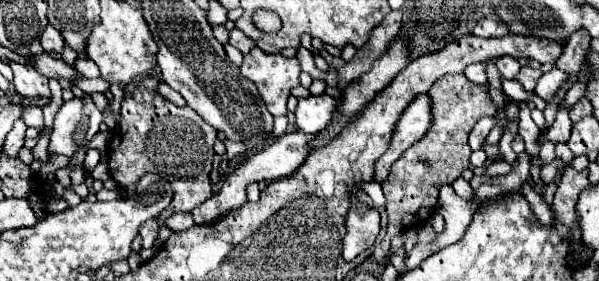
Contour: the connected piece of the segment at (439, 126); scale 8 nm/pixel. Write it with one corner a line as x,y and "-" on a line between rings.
446,74
442,76
430,90
430,112
432,126
430,130
414,142
390,168
388,178
382,182
382,190
386,196
386,212
388,226
384,242
372,252
374,262
382,262
390,252
390,238
394,234
404,232
410,226
420,226
430,218
438,204
438,190
444,184
452,184
462,170
468,168
468,158
472,154
468,146
468,134
482,116
496,114
496,104
490,100
488,84
480,86
470,82
464,74

